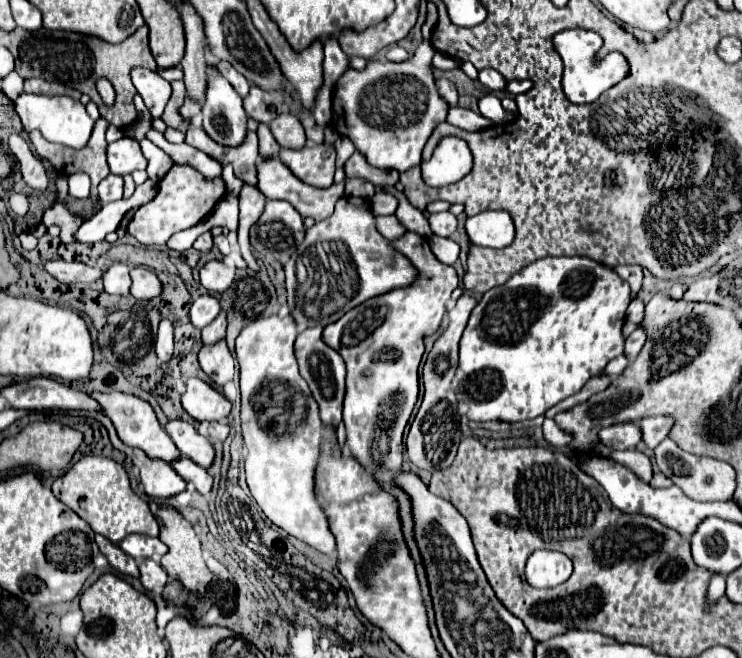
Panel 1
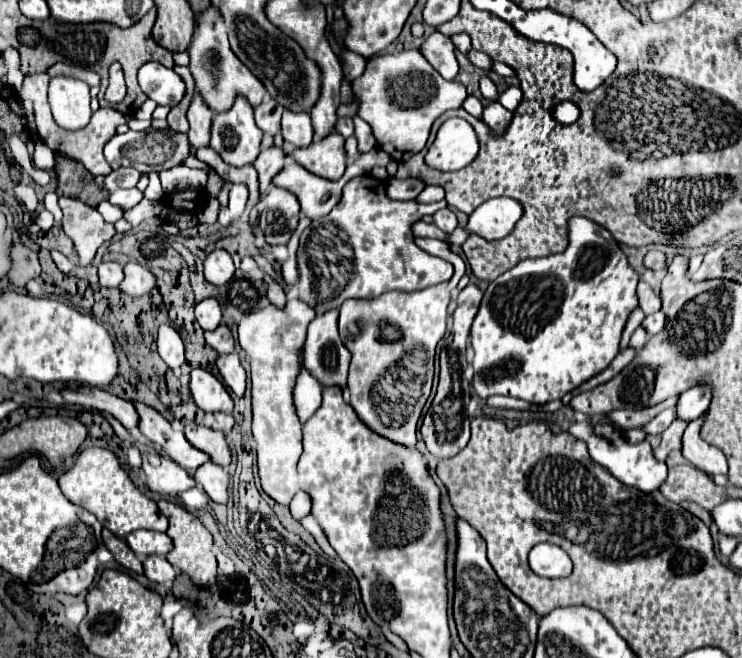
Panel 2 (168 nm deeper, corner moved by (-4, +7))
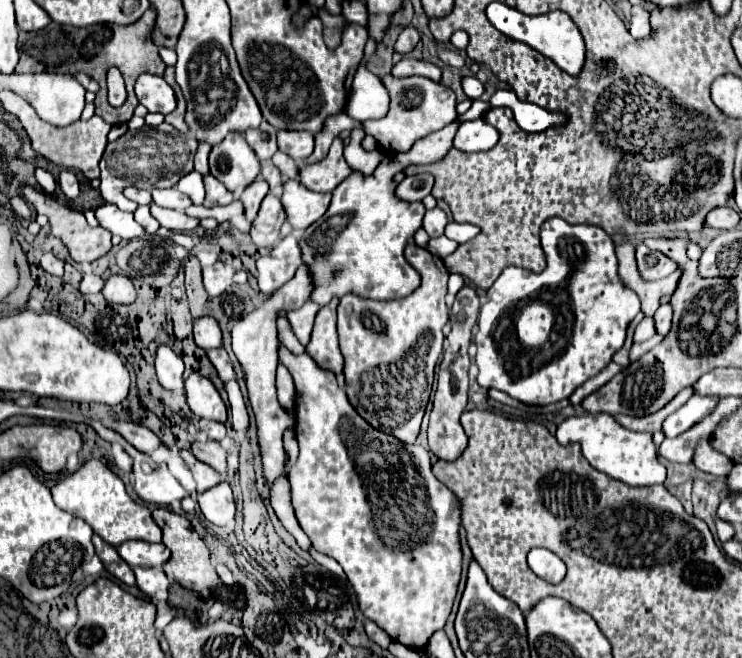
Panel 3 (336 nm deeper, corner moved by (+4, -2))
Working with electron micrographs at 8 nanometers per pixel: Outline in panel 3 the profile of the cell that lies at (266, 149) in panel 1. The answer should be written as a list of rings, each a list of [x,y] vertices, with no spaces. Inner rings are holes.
[[[258,177],[254,183],[250,183],[250,185],[242,191],[240,201],[244,203],[244,215],[246,215],[248,221],[252,221],[252,219],[256,217],[258,207],[260,207],[260,203],[262,203],[262,199],[266,197],[266,193],[268,193],[268,183],[266,183],[262,177]]]

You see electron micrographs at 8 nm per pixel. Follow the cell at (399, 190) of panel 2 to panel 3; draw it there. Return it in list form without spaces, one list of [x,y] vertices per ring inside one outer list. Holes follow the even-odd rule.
[[[414,175],[414,177],[404,177],[402,183],[396,187],[396,197],[402,201],[422,201],[434,185],[432,175]]]

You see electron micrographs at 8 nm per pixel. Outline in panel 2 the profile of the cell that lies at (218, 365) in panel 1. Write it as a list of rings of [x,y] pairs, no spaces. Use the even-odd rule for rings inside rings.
[[[236,354],[218,356],[216,366],[218,366],[218,372],[220,372],[220,376],[224,378],[226,386],[230,386],[232,392],[234,392],[238,398],[242,398],[244,392],[246,392],[246,372],[244,372],[238,356],[236,356]]]

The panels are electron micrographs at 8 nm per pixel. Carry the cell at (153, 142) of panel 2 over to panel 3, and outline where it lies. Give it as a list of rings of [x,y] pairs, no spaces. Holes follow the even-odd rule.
[[[166,123],[166,127],[144,127],[142,133],[128,131],[118,141],[112,141],[104,151],[104,157],[100,161],[100,171],[102,171],[100,193],[102,193],[104,201],[114,203],[124,211],[134,211],[136,205],[130,205],[130,201],[124,199],[124,195],[122,195],[124,187],[134,185],[138,179],[146,179],[146,181],[152,179],[150,175],[154,175],[154,167],[166,167],[168,175],[174,169],[174,185],[176,185],[184,173],[192,171],[194,153],[196,153],[196,137],[190,133],[188,135],[178,133],[168,123]]]

